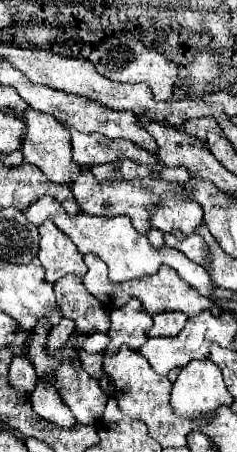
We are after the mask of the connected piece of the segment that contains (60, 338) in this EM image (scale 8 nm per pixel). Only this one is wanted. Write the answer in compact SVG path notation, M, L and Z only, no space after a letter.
M66 317L62 319L60 325L52 327L50 337L48 337L48 353L56 353L58 351L58 345L64 345L70 339L72 331L74 331L74 321L72 319L66 319Z

